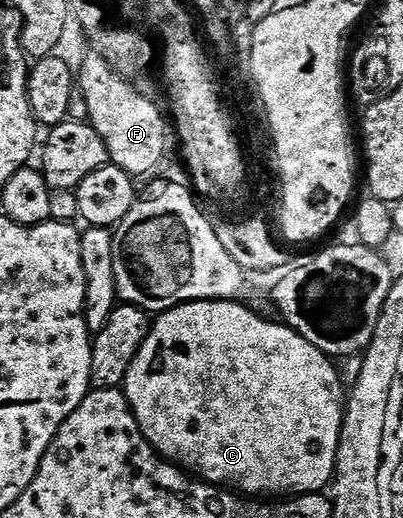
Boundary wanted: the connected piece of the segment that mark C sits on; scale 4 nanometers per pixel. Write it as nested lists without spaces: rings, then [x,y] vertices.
[[[239,299],[195,300],[189,304],[179,304],[178,307],[170,308],[155,317],[152,331],[134,358],[128,375],[124,377],[122,391],[128,398],[129,406],[132,407],[132,415],[140,423],[140,431],[165,460],[199,474],[209,484],[227,486],[252,498],[307,496],[323,493],[324,487],[327,484],[329,487],[336,475],[336,456],[340,453],[340,435],[344,429],[346,388],[344,392],[340,372],[332,364],[335,364],[333,357],[318,350],[318,346],[306,342],[302,334],[298,334],[283,322],[276,323],[259,317],[251,311],[247,303]]]

